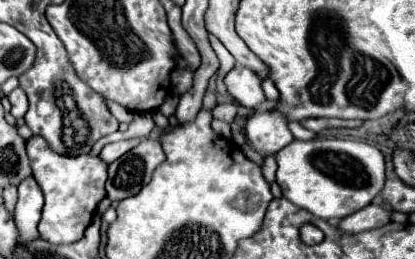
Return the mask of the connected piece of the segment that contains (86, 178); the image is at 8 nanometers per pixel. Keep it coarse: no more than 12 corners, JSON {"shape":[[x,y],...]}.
{"shape":[[26,141],[50,243],[74,243],[106,197],[108,163]]}

